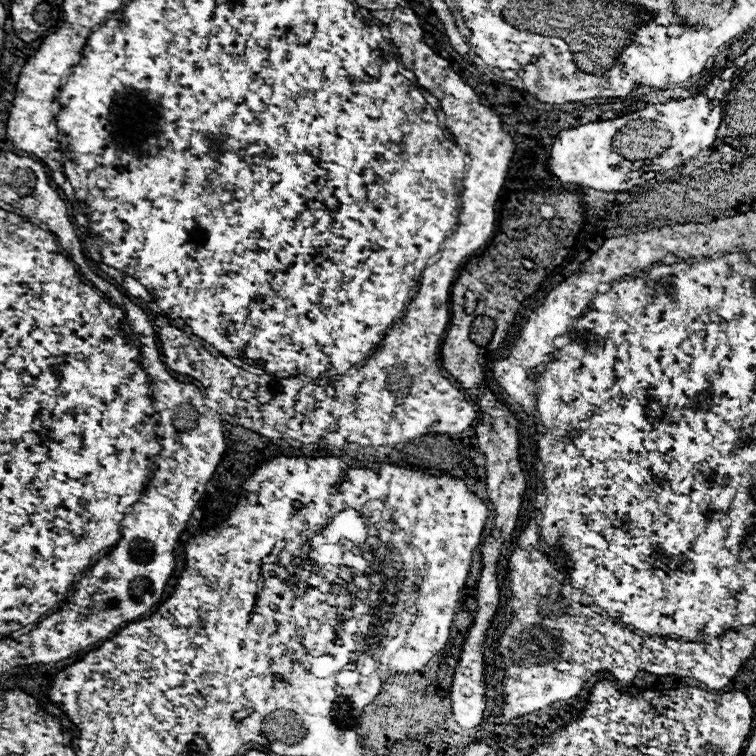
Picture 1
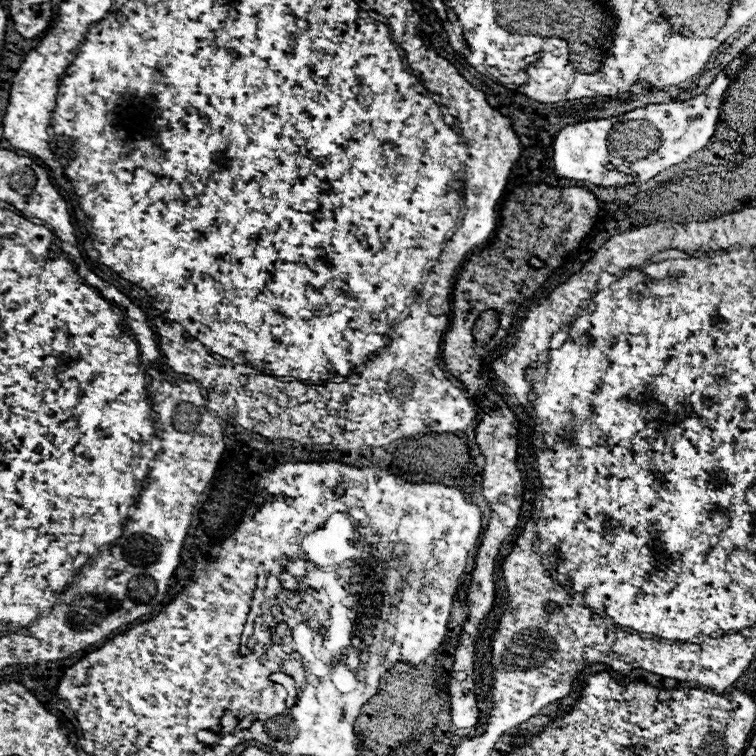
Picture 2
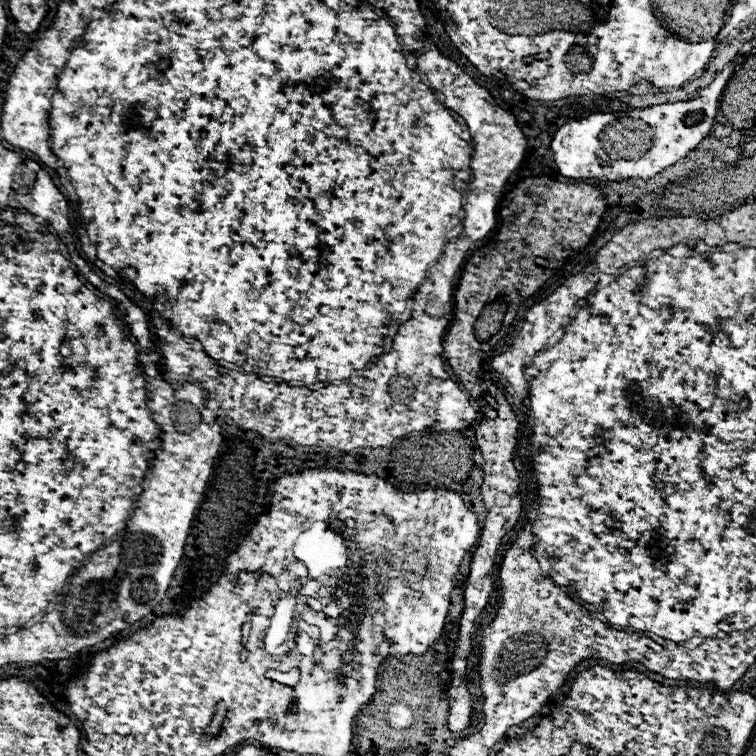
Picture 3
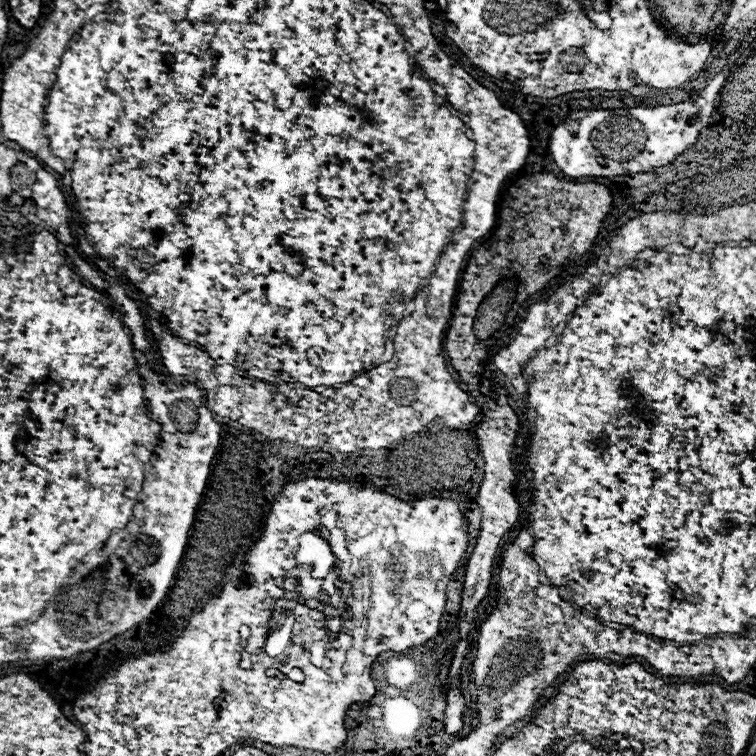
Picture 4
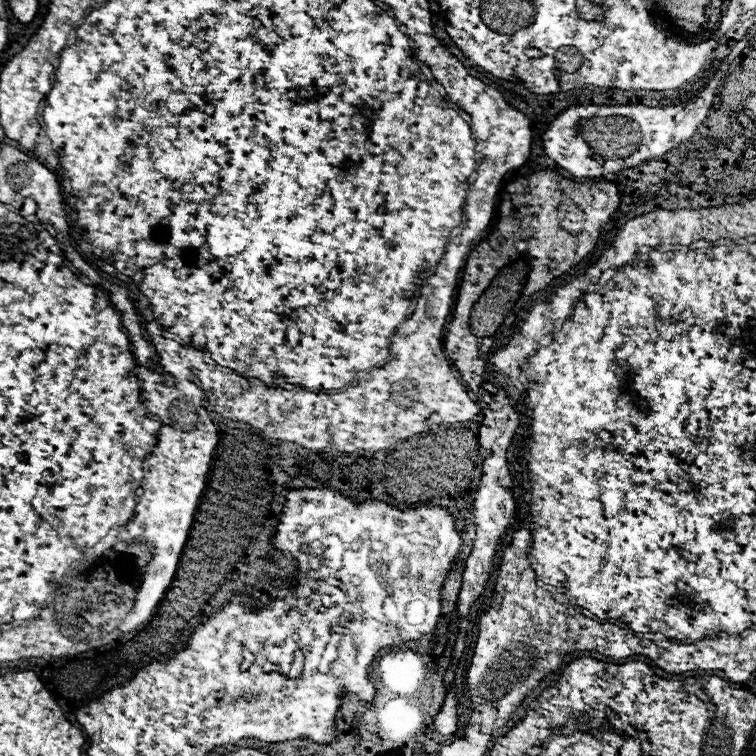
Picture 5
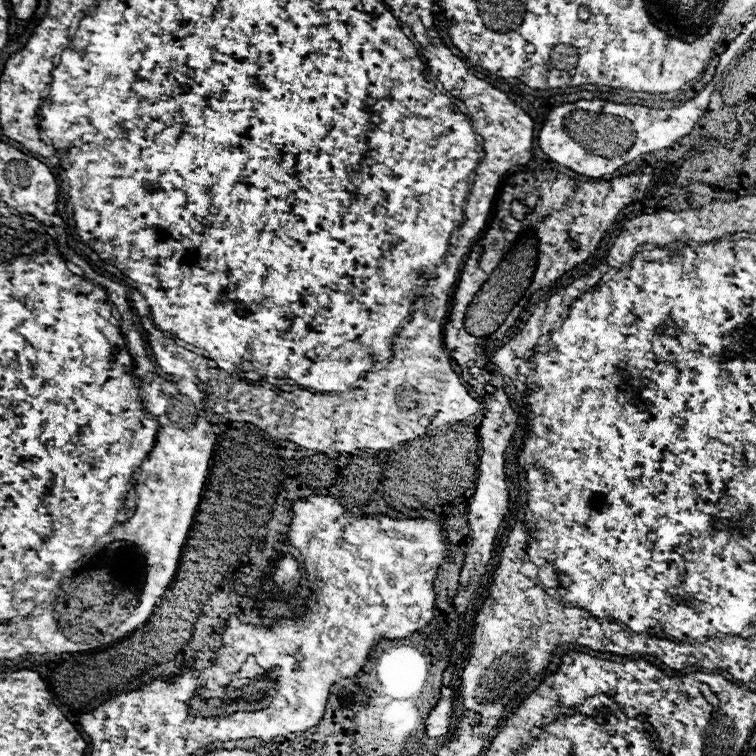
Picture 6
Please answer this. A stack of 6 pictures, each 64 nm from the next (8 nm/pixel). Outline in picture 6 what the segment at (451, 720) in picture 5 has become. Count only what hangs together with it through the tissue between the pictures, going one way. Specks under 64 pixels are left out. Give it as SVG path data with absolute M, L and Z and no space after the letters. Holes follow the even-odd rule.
M442 694L438 706L426 720L426 732L430 738L438 738L448 734L450 730L450 716L452 716L452 694Z

